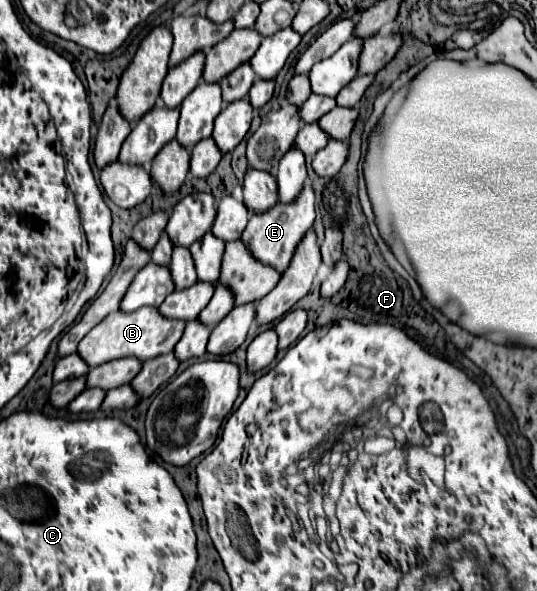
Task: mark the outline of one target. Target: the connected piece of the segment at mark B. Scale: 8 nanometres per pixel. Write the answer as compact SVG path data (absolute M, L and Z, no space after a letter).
M138 308L136 312L112 312L112 316L106 316L84 340L78 344L78 354L88 362L90 368L96 368L104 362L136 356L140 360L150 360L154 356L166 354L174 350L174 344L184 334L184 320L168 320L166 316L160 316L158 308Z

